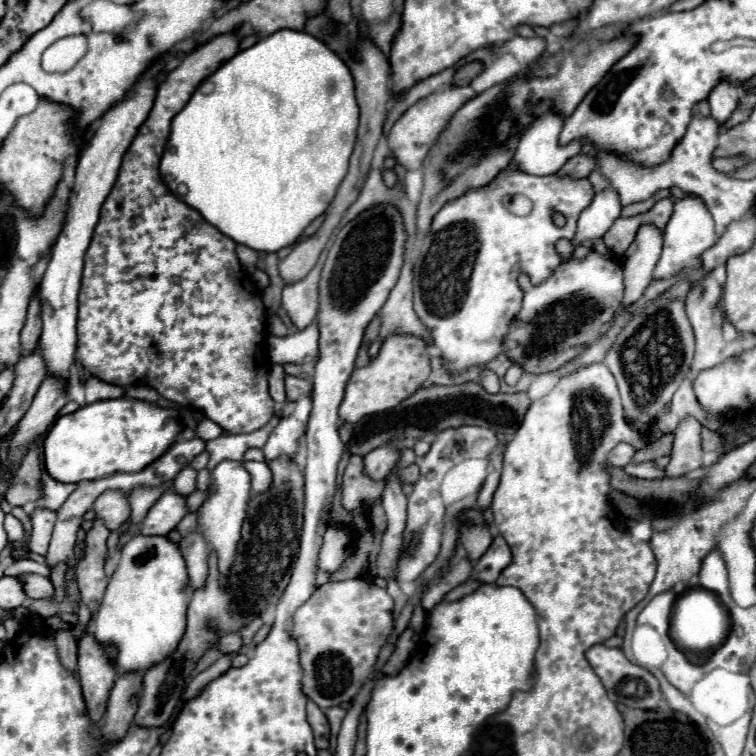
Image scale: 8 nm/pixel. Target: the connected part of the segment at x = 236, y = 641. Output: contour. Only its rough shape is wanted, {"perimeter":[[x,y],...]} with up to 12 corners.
{"perimeter":[[238,632],[220,638],[218,650],[230,654],[242,646]]}

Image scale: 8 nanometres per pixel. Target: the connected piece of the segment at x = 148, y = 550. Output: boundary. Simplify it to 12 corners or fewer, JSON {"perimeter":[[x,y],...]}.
{"perimeter":[[168,536],[122,548],[94,636],[118,670],[180,642],[192,596]]}

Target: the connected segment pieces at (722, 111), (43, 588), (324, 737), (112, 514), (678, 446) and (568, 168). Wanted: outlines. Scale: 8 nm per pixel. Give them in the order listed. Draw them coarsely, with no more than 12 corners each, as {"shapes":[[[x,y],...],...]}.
{"shapes":[[[720,80],[708,96],[710,114],[724,124],[738,106],[738,84]],[[40,574],[16,576],[32,600],[54,596],[50,578]],[[308,700],[308,722],[316,748],[328,748],[330,732],[324,712]],[[106,490],[94,502],[96,518],[118,530],[130,516],[128,494]],[[684,418],[674,430],[666,476],[702,466],[700,422]],[[576,154],[560,172],[580,178],[596,168],[596,156]]]}

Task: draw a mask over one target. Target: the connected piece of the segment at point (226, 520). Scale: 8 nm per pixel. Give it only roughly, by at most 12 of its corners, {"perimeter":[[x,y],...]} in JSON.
{"perimeter":[[244,462],[212,470],[214,494],[200,506],[200,532],[222,576],[236,552],[250,496]]}

